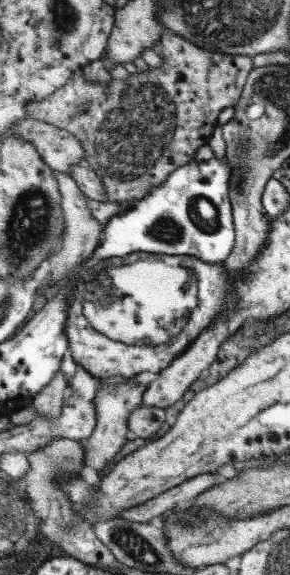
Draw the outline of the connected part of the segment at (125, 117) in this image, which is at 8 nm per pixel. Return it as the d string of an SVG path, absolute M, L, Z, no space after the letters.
M164 30L161 32L161 36L156 46L156 53L162 59L161 67L154 68L148 67L142 72L137 72L133 68L130 69L128 78L124 80L112 79L109 87L99 85L98 83L88 81L83 77L81 69L75 70L70 75L68 81L66 81L58 89L54 90L47 97L41 98L39 101L28 101L25 104L25 116L30 117L40 122L53 125L56 128L65 130L68 134L75 136L80 142L83 150L83 165L87 166L94 174L98 176L102 187L104 187L104 193L106 193L106 201L110 201L113 204L119 204L122 202L136 202L140 201L142 197L146 196L154 186L165 182L166 178L172 174L173 170L176 170L182 165L188 164L190 161L194 161L194 153L197 148L207 144L212 129L217 125L218 113L226 107L233 107L241 95L241 89L244 86L248 73L253 69L251 63L251 57L220 54L219 52L210 52L209 50L202 50L202 47L194 46L192 42L188 42L185 38L174 34L171 30Z

